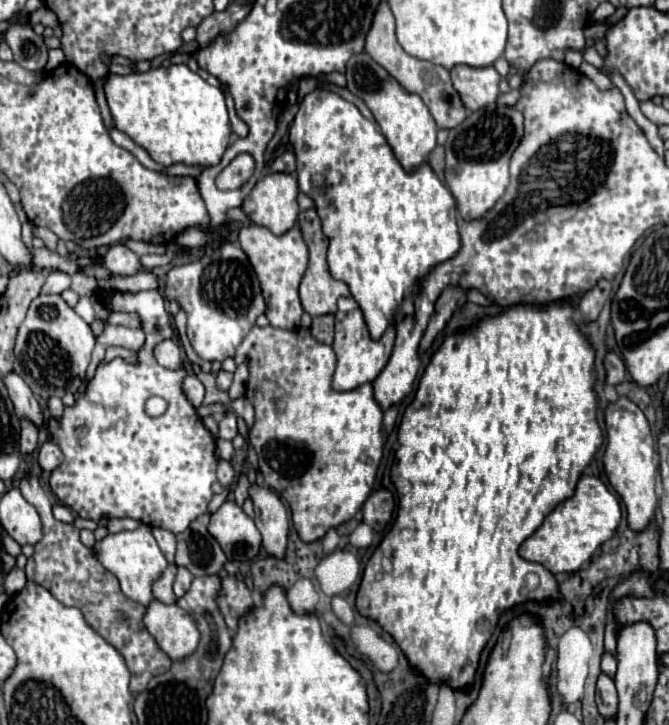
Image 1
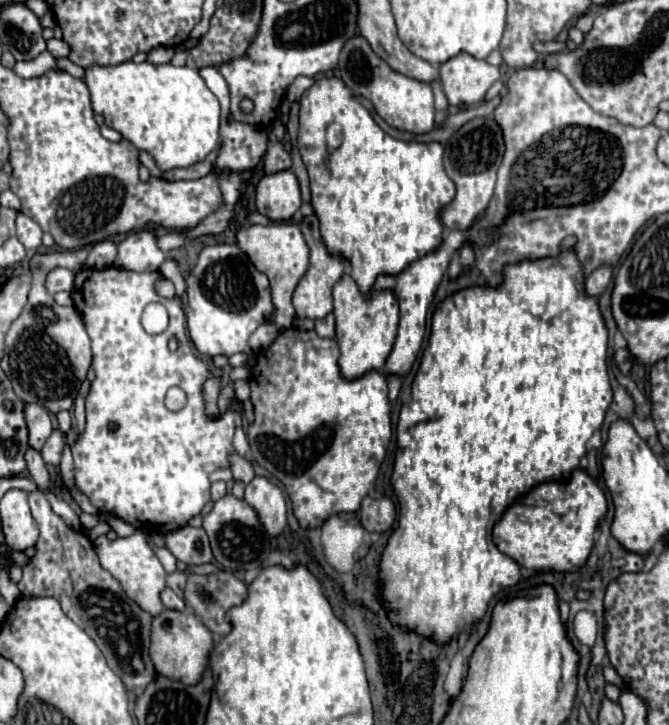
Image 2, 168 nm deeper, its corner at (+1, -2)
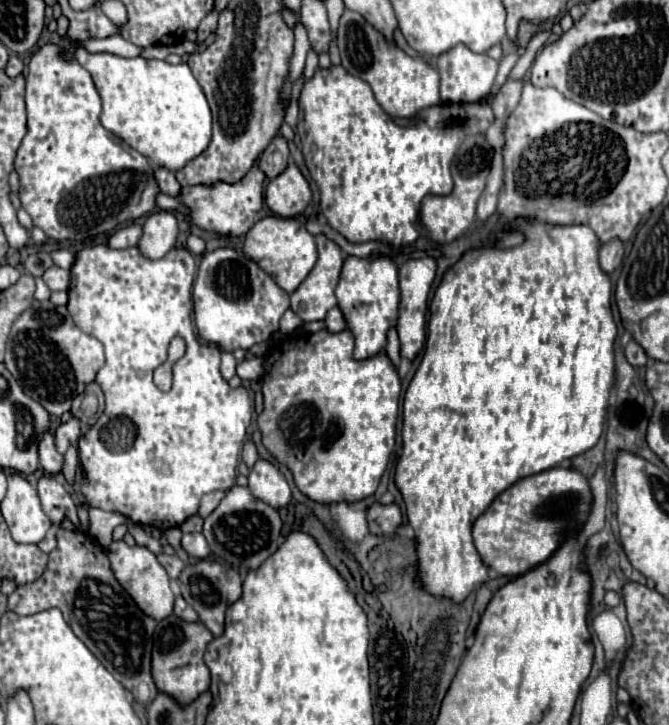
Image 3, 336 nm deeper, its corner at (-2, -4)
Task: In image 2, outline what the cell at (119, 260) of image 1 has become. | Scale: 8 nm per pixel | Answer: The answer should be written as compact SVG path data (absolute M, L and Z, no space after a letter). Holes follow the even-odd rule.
M142 229L130 233L118 245L118 257L114 261L116 267L130 271L154 271L160 269L164 261L164 253L158 247L158 237L154 229Z

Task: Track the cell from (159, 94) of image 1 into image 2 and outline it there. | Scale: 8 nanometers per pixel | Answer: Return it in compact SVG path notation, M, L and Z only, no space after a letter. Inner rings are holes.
M126 61L120 65L86 67L84 79L92 93L92 109L104 117L104 125L116 129L136 149L148 151L156 159L160 171L194 165L202 161L220 141L220 103L196 69L174 67L172 63L152 65L144 61L136 65L134 61Z

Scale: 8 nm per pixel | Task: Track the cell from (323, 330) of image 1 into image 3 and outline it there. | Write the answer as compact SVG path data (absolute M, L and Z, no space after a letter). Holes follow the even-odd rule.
M333 307L327 317L325 317L325 329L329 333L339 333L345 329L345 319L343 319L343 313L339 311L339 307Z

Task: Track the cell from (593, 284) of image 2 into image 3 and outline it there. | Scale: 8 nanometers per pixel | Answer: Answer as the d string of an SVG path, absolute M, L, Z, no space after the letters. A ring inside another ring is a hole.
M611 241L611 243L601 245L599 265L601 265L603 273L607 273L607 275L613 273L621 265L621 259L623 259L623 245L619 241Z

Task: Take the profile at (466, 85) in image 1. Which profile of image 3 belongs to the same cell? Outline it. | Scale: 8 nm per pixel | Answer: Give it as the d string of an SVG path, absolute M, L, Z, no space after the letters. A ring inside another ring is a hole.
M459 45L437 57L437 69L441 75L441 101L443 103L475 103L483 95L487 95L489 89L493 87L499 61L491 59L489 55L477 55L469 47Z

